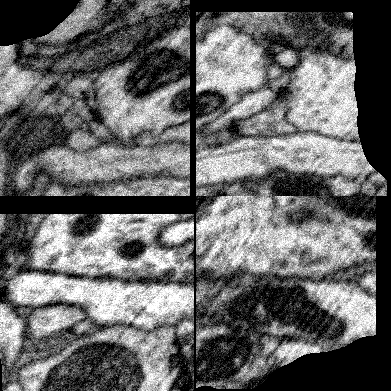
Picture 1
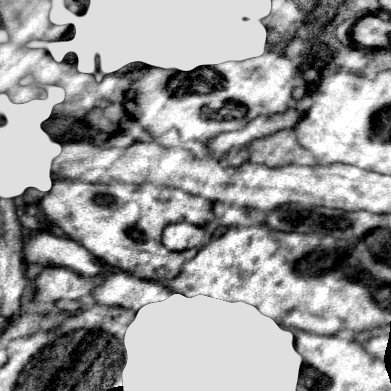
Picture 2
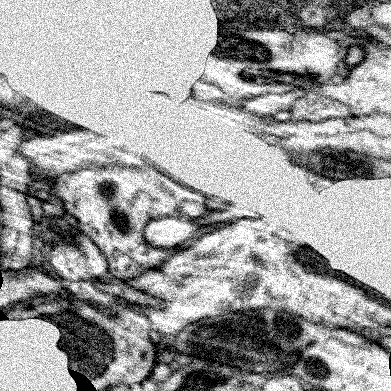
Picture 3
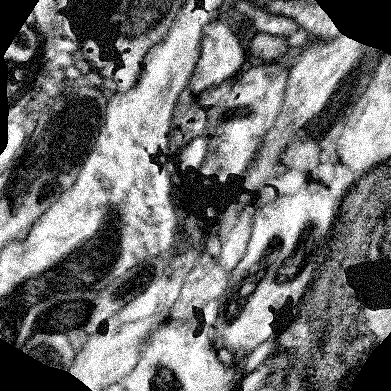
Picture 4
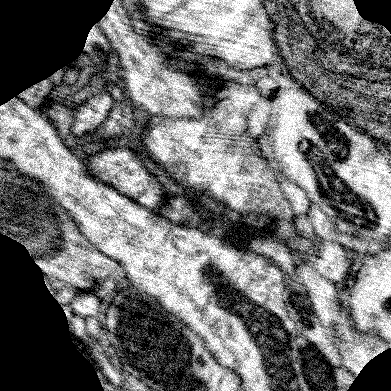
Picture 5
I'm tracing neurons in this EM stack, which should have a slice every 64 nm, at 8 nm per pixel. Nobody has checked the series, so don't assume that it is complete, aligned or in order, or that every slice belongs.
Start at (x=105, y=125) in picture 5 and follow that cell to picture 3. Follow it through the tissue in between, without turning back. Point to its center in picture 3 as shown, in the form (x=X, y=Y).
(x=54, y=208)

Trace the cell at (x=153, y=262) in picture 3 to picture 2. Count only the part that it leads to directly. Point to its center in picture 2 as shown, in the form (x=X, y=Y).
(x=122, y=226)

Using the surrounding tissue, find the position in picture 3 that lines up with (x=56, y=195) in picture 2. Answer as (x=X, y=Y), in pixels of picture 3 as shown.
(x=63, y=184)

